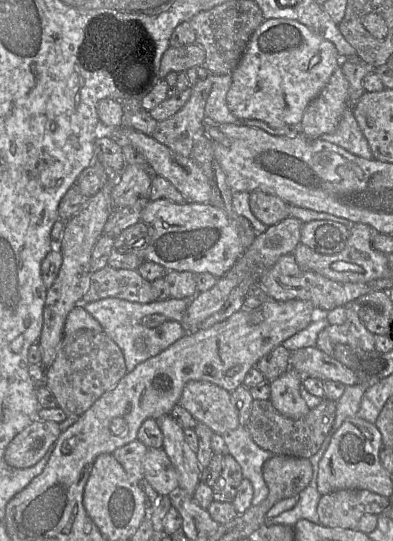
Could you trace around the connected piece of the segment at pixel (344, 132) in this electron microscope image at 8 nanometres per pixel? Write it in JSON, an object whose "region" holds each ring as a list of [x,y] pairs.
{"region":[[[351,103],[344,111],[336,130],[333,133],[322,135],[320,139],[332,142],[367,160],[374,159],[368,141],[354,116]]]}

